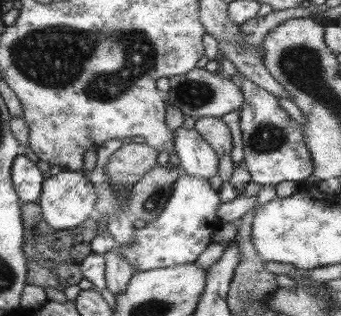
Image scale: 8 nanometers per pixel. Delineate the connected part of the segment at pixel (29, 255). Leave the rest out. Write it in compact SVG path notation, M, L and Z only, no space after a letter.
M21 202L20 212L24 236L22 251L26 260L25 283L43 289L51 287L60 292L69 285L78 285L82 278L80 264L87 255L91 255L89 245L100 233L96 214L85 219L74 229L61 231L53 230L45 224L37 203Z

